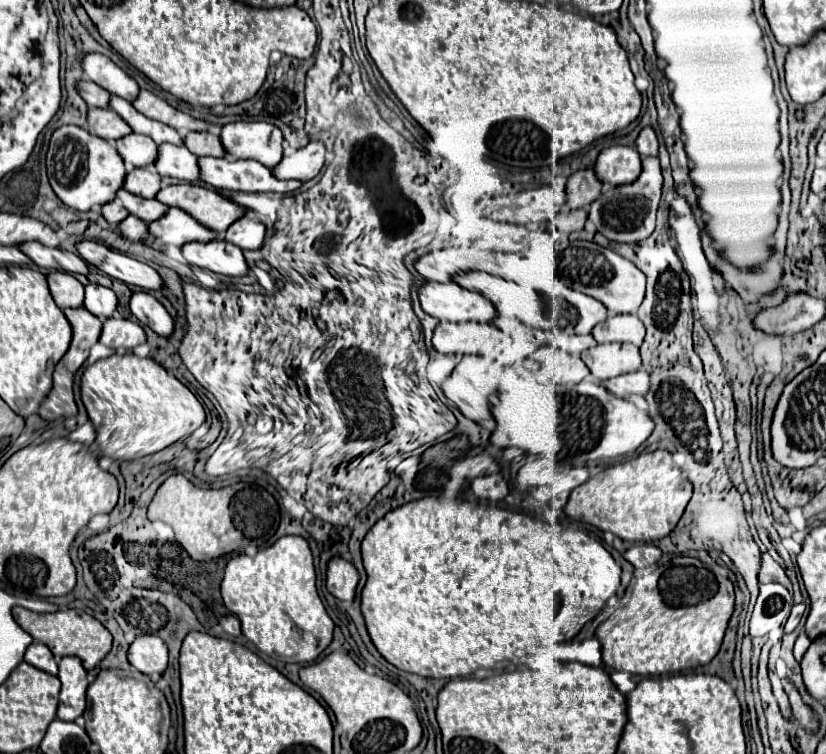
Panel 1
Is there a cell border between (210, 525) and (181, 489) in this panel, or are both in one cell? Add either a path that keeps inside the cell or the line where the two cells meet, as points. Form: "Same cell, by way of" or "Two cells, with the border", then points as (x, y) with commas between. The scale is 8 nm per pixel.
Same cell, by way of (206, 517)

